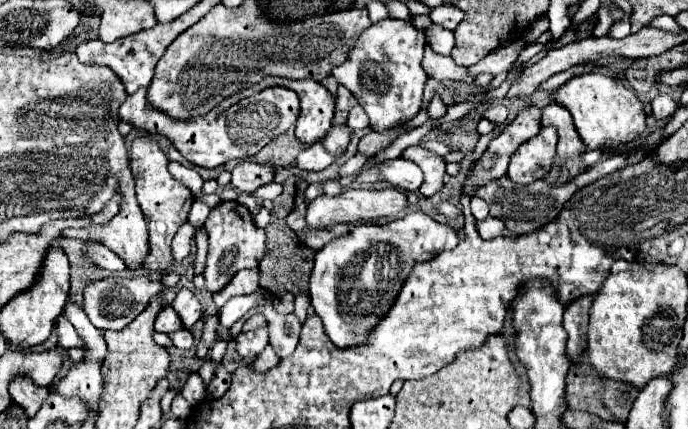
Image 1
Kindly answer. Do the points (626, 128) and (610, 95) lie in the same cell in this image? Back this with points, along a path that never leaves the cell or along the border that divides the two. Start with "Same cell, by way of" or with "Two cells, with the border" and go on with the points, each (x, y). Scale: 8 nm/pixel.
Same cell, by way of (617, 111)

